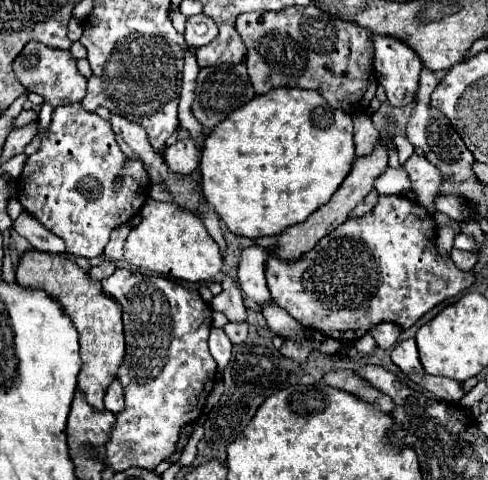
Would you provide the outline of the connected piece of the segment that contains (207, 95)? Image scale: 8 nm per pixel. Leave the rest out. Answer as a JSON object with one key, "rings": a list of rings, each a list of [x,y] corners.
{"rings":[[[240,61],[238,65],[222,63],[218,67],[202,67],[196,81],[196,99],[192,103],[194,117],[208,129],[216,127],[224,117],[228,117],[234,109],[246,105],[250,99],[254,99],[254,87],[250,83],[250,77],[246,73],[246,63]]]}

